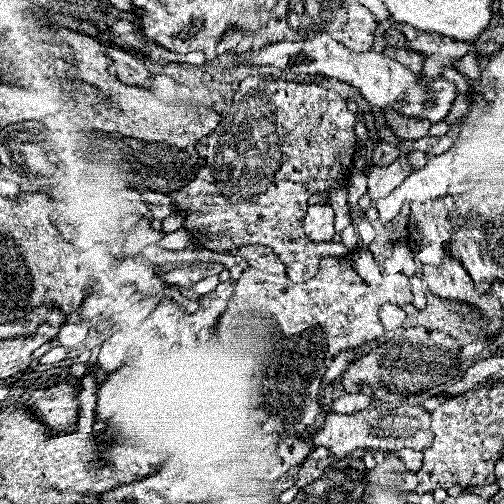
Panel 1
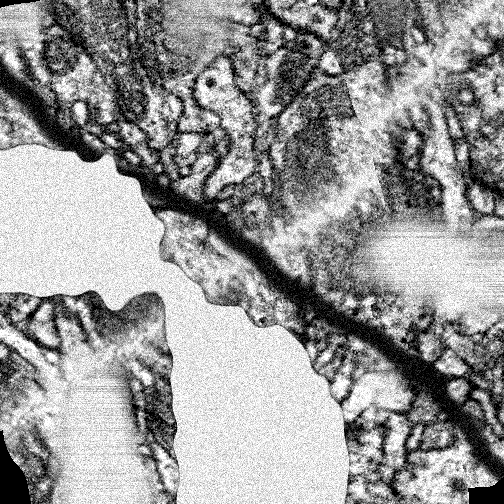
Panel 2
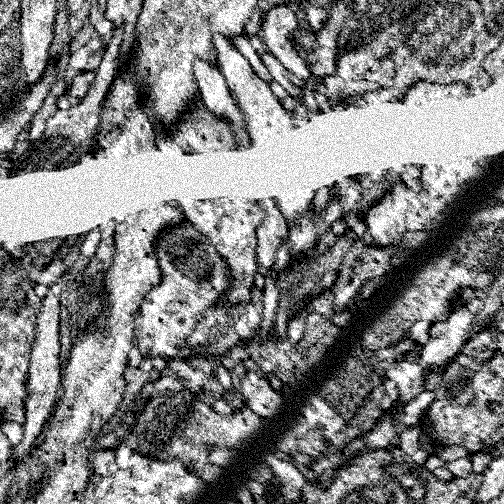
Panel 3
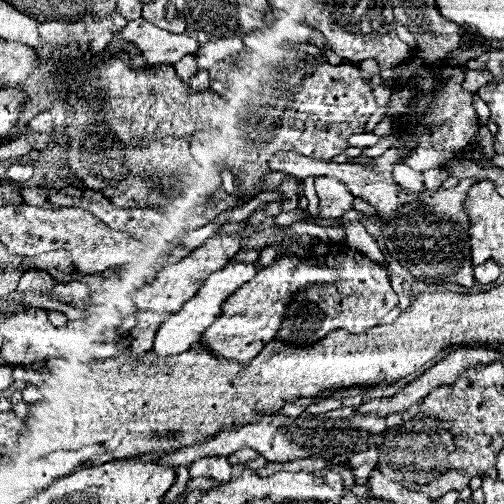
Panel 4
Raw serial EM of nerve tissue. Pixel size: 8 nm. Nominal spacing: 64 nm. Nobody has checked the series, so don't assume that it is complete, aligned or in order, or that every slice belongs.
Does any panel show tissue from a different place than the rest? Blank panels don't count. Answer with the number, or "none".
none

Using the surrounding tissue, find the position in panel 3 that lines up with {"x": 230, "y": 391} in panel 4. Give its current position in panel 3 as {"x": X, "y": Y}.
{"x": 146, "y": 117}

